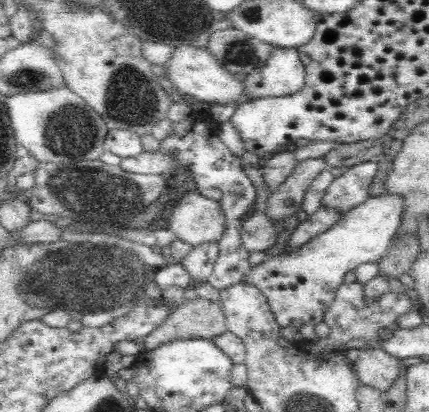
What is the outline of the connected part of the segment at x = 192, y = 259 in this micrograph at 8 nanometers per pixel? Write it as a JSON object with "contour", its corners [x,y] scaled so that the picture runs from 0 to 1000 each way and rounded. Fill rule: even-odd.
{"contour":[[[510,585],[471,587],[450,597],[438,617],[422,629],[422,643],[436,655],[448,680],[483,684],[506,633]]]}

